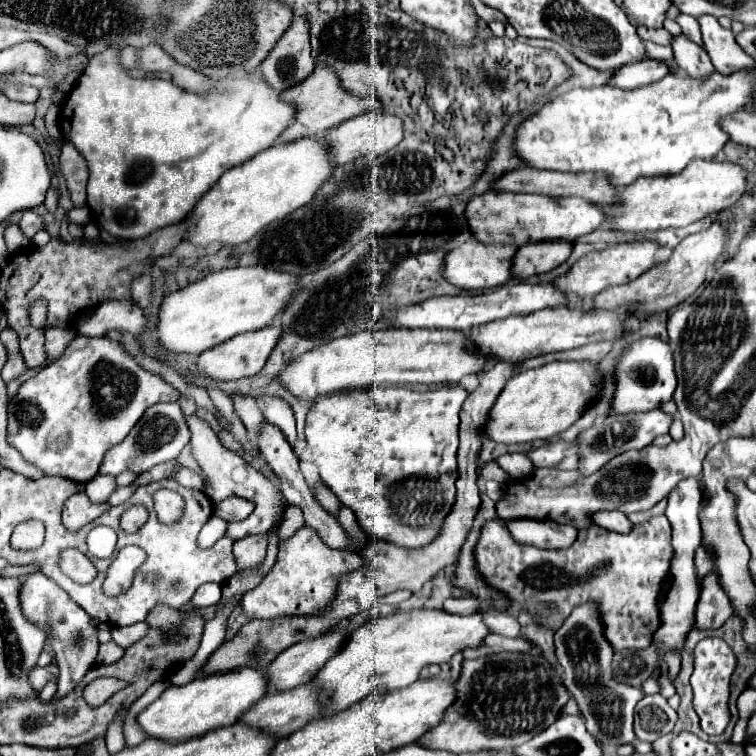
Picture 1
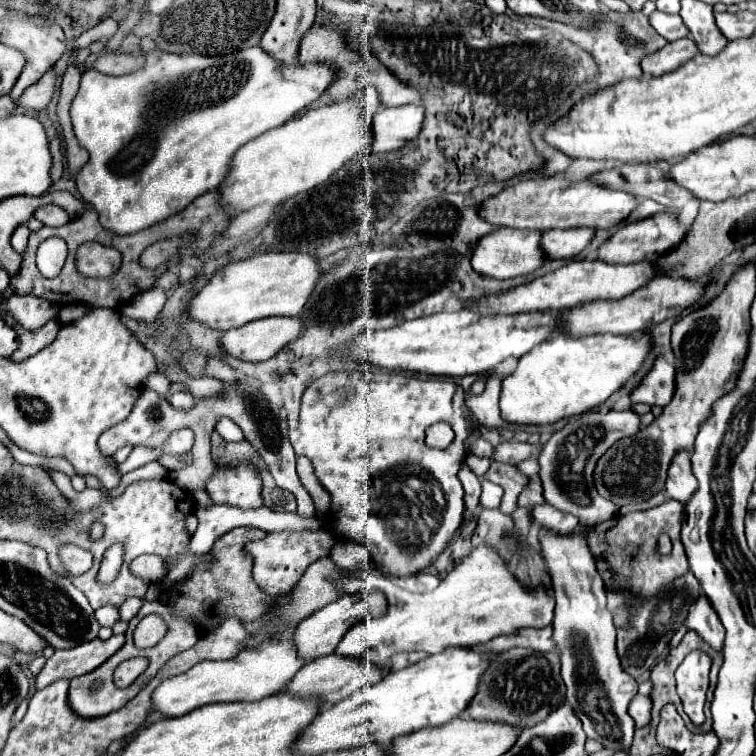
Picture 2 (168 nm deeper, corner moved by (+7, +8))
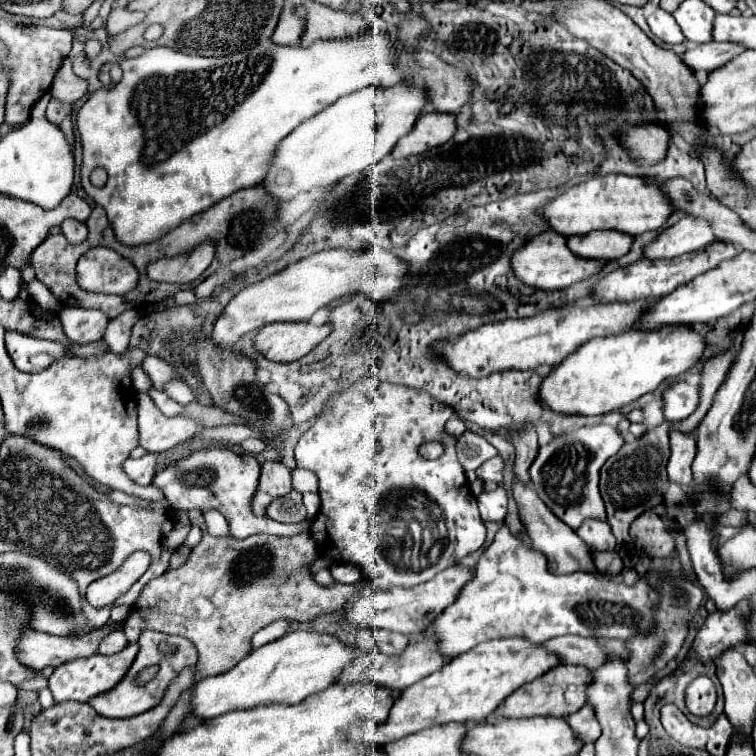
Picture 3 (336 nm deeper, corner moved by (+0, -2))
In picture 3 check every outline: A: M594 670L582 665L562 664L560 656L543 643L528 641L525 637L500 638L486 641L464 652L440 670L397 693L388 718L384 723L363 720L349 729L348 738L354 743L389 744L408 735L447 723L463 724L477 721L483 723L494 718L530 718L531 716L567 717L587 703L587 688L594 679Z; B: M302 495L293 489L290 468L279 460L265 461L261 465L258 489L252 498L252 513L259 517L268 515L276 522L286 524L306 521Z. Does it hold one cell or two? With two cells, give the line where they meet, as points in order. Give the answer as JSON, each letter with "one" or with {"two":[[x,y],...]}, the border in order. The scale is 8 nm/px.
{"A":{"two":[[561,664],[554,666],[512,691],[494,711],[494,717]]},"B":{"two":[[292,490],[284,495],[276,496],[268,504],[266,514]]}}

